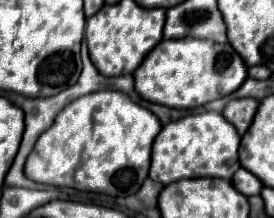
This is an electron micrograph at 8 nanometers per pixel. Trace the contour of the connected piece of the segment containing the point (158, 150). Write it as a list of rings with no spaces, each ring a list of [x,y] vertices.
[[[218,112],[190,114],[176,122],[168,122],[152,144],[150,178],[156,182],[172,184],[182,178],[224,178],[230,180],[240,168],[238,162],[240,136],[236,128]]]

